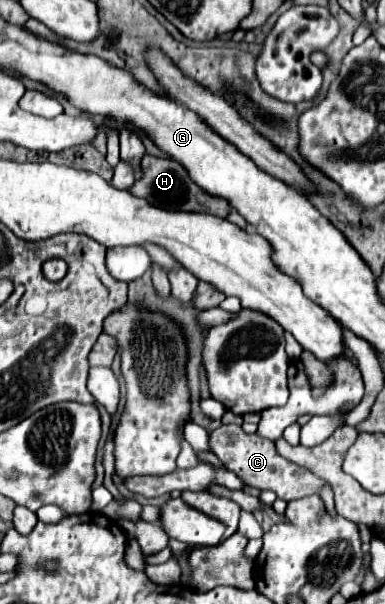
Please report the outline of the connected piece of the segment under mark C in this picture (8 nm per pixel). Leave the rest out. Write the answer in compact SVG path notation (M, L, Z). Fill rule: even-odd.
M237 424L219 426L217 430L213 430L213 434L209 436L209 444L211 444L213 454L221 462L225 462L225 468L235 472L239 478L243 478L247 482L247 486L253 486L259 490L273 490L285 502L317 494L319 488L325 484L323 480L315 478L309 470L279 456L279 452L275 450L275 444L271 440L259 438L257 434L245 434L241 430L241 426L237 426Z

